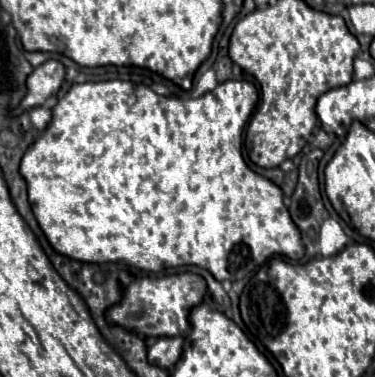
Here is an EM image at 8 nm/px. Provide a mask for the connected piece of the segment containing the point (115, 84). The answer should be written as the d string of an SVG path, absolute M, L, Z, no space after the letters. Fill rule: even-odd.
M98 81L98 83L82 83L72 85L70 91L58 99L58 103L52 109L52 119L46 125L46 129L40 133L40 137L26 149L26 155L22 157L22 177L28 185L28 199L32 209L36 207L36 219L48 237L50 245L76 261L82 263L126 263L130 267L158 273L168 267L182 267L182 265L196 265L214 275L218 281L240 281L246 275L254 273L264 261L268 261L274 255L282 255L288 259L300 259L304 255L304 245L300 239L300 233L296 225L290 219L288 209L282 201L282 191L272 181L268 181L262 175L256 175L242 157L240 141L242 131L250 119L259 101L259 92L250 81L224 81L218 83L216 89L204 93L202 97L181 98L176 96L156 95L148 87L142 85L142 89L136 89L134 83L128 81ZM130 95L136 95L134 107L128 107L126 101Z

